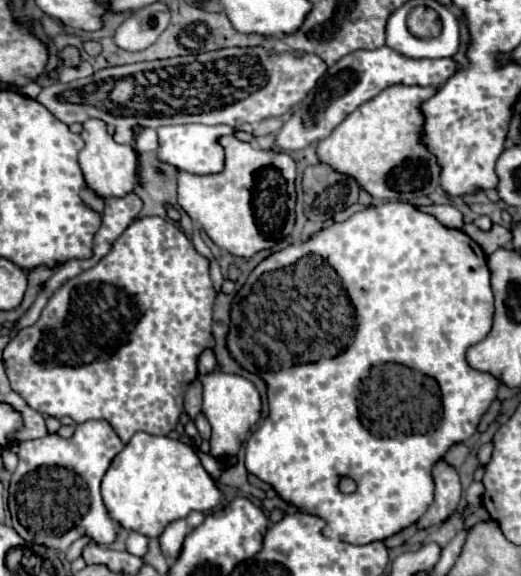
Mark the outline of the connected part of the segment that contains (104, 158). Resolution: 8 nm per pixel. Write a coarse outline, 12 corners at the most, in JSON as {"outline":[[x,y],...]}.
{"outline":[[83,122],[79,152],[87,186],[103,198],[129,194],[137,152],[107,124]]}

